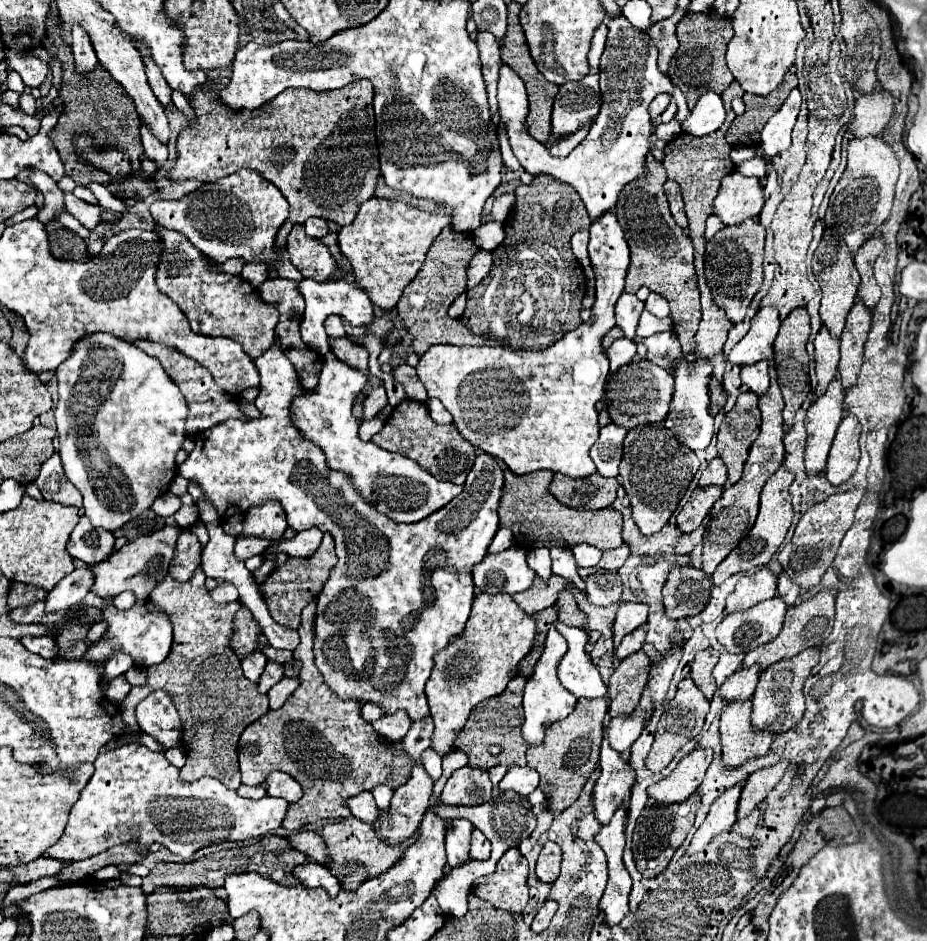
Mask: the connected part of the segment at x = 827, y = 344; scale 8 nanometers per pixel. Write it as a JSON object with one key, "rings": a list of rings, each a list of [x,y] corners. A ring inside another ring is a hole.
{"rings":[[[822,327],[814,341],[814,359],[816,359],[816,375],[818,375],[818,387],[816,395],[822,395],[828,387],[828,383],[836,377],[838,367],[838,345],[840,341],[828,333],[826,327]]]}

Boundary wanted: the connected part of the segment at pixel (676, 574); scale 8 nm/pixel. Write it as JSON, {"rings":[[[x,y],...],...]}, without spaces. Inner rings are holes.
{"rings":[[[688,565],[672,567],[662,591],[666,615],[670,619],[686,619],[698,615],[708,605],[710,589],[712,579],[704,571]]]}

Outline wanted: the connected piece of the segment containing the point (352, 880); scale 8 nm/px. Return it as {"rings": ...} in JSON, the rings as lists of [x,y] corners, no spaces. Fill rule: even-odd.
{"rings":[[[352,865],[352,867],[350,867],[350,873],[342,879],[342,889],[354,891],[354,889],[358,889],[364,881],[366,881],[366,871],[364,871],[364,867],[362,867],[362,865]]]}

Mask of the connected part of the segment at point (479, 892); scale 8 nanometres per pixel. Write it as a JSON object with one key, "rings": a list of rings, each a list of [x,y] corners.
{"rings":[[[514,847],[502,855],[492,875],[480,877],[472,883],[472,893],[496,909],[522,913],[528,903],[528,861]]]}

